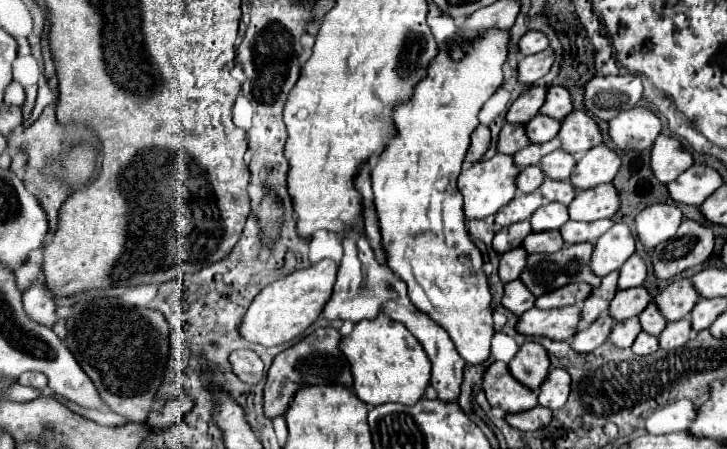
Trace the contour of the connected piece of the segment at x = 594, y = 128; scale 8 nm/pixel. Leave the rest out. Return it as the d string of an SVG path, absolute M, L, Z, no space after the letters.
M572 110L562 120L558 138L562 142L560 148L568 154L584 154L590 148L603 143L598 124L584 110Z

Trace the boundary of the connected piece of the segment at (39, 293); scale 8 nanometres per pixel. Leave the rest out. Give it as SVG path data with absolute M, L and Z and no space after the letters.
M42 282L32 284L22 294L22 298L24 298L24 310L26 310L28 318L32 318L34 322L38 322L42 326L50 326L50 328L58 322L56 304L52 302L52 296Z

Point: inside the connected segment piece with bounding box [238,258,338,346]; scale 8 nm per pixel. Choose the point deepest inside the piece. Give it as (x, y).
(283, 310)

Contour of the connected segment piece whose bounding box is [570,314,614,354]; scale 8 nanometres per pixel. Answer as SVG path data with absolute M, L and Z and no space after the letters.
M602 314L602 316L600 316L596 322L592 322L588 328L576 332L570 346L572 346L576 352L580 352L580 354L586 354L586 352L590 352L590 350L596 350L600 344L606 342L612 326L614 326L614 324L610 322L610 316L608 316L608 314Z

